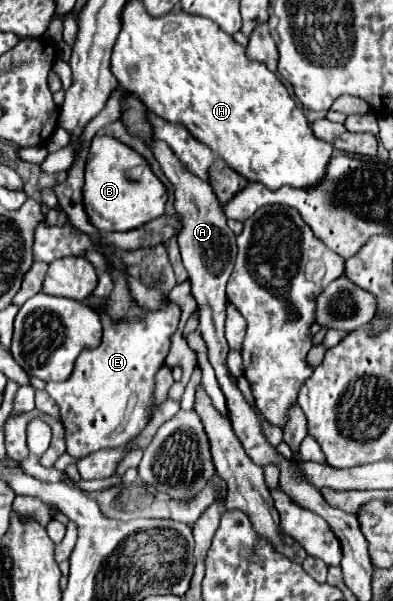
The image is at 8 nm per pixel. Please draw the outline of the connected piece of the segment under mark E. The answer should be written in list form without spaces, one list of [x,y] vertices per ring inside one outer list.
[[[90,296],[90,306],[102,318],[102,342],[96,348],[86,348],[74,372],[64,382],[48,382],[46,392],[56,400],[62,424],[66,428],[66,452],[84,458],[102,448],[124,446],[134,440],[148,424],[148,408],[152,408],[152,394],[156,372],[170,352],[170,336],[180,322],[180,306],[166,300],[164,308],[148,310],[140,318],[114,320],[106,310],[106,300]]]

